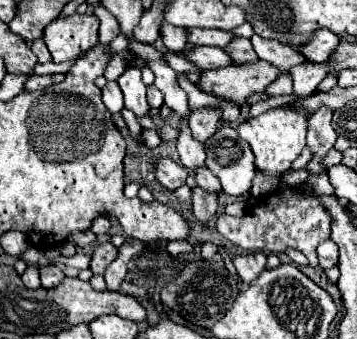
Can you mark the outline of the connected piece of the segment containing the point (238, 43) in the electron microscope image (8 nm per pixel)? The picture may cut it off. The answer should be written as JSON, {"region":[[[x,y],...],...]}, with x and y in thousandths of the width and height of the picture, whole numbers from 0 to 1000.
{"region":[[[658,109],[630,139],[630,150],[647,162],[653,186],[709,186],[709,180],[720,180],[720,156],[709,150],[703,121],[697,115],[681,115],[681,109]]]}

